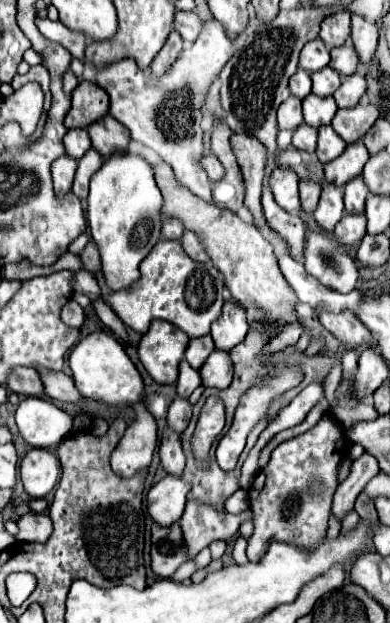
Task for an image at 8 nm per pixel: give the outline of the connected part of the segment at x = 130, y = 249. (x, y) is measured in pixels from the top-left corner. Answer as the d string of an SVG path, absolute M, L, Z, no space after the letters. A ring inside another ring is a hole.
M129 151L113 153L111 157L105 159L105 165L93 175L91 191L87 199L87 221L89 221L91 237L101 253L101 269L103 269L105 283L111 291L127 289L139 277L139 263L159 241L161 207L163 207L163 199L155 183L155 171L141 155ZM139 221L153 221L155 225L151 239L143 247L131 243L133 229Z

